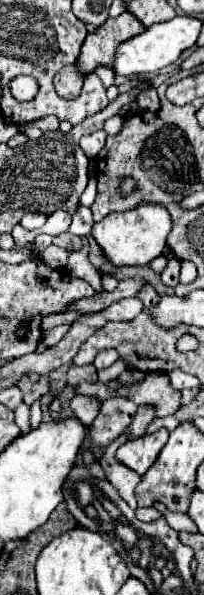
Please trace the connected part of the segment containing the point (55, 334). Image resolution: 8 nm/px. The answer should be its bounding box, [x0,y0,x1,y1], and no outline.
[43,323,71,347]

